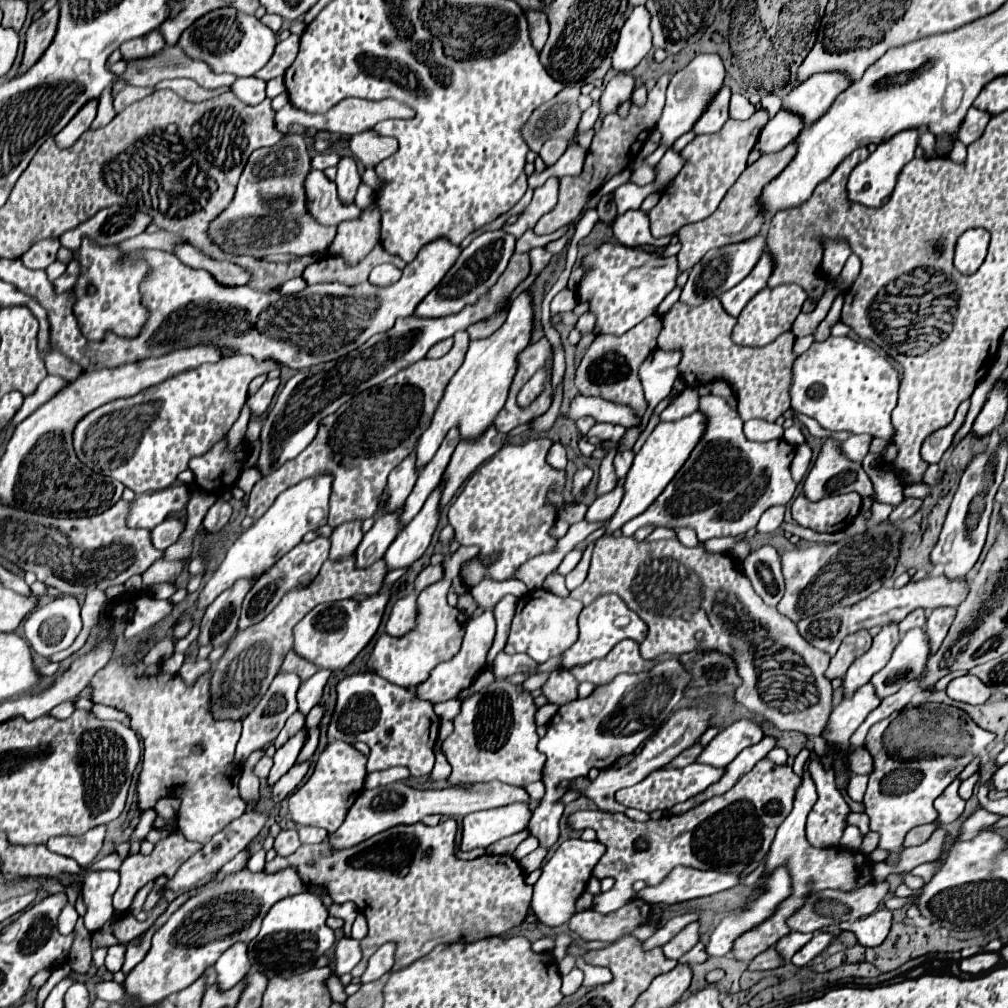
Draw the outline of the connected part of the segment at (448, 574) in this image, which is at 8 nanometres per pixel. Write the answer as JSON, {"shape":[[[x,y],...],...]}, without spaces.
{"shape":[[[473,546],[473,548],[459,548],[457,552],[453,552],[451,556],[447,556],[445,560],[443,560],[443,578],[447,578],[447,580],[453,580],[453,578],[457,578],[459,576],[459,566],[465,562],[465,560],[469,560],[469,558],[473,558],[477,554],[477,548]]]}

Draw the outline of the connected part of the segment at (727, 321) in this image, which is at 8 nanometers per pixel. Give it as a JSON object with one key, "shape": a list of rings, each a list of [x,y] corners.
{"shape":[[[709,298],[701,306],[689,308],[681,302],[677,302],[665,316],[663,316],[663,330],[659,334],[659,350],[665,352],[681,352],[681,360],[679,360],[679,374],[685,382],[685,386],[691,388],[699,388],[703,384],[709,384],[713,380],[725,380],[733,392],[737,394],[739,400],[739,414],[743,420],[751,420],[751,418],[763,418],[767,422],[775,422],[779,416],[783,416],[785,410],[789,410],[789,382],[791,382],[791,366],[795,362],[795,356],[791,352],[795,336],[793,332],[789,334],[781,334],[781,338],[777,338],[775,342],[771,342],[765,348],[749,348],[749,346],[737,346],[731,338],[729,332],[735,326],[737,318],[727,314],[719,302],[719,298]]]}

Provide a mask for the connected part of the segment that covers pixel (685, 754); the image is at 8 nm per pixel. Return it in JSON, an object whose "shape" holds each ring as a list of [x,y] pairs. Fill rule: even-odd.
{"shape":[[[699,744],[691,746],[689,750],[683,750],[677,758],[673,758],[673,760],[667,764],[667,768],[683,768],[683,766],[687,766],[687,764],[695,762],[697,752],[701,752],[701,750],[703,750],[703,746],[699,746]]]}

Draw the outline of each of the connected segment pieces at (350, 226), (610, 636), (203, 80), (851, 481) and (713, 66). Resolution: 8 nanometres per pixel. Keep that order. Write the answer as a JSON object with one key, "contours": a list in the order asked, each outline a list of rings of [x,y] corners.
{"contours":[[[[369,206],[367,210],[363,210],[357,220],[341,222],[329,248],[329,254],[341,256],[349,266],[359,264],[379,244],[381,214],[377,214],[375,206]]],[[[605,594],[601,598],[597,598],[593,604],[585,606],[581,616],[579,616],[579,638],[577,642],[565,650],[563,654],[563,668],[569,670],[571,666],[577,664],[587,664],[595,658],[605,658],[607,652],[621,640],[625,638],[633,638],[637,642],[643,642],[647,636],[647,624],[633,612],[627,608],[627,604],[613,594]]],[[[171,46],[165,48],[161,54],[155,54],[153,58],[143,60],[131,60],[129,68],[123,78],[129,80],[133,86],[149,86],[153,88],[157,82],[165,78],[193,78],[203,88],[219,88],[219,86],[231,86],[236,77],[233,74],[213,74],[205,62],[195,62],[187,58],[181,48]]],[[[827,440],[809,470],[803,482],[803,494],[807,500],[817,502],[827,494],[835,492],[841,486],[841,492],[859,492],[861,496],[873,496],[873,486],[861,464],[851,462],[839,452],[839,444],[835,440]]],[[[699,54],[671,78],[667,88],[667,102],[661,118],[657,120],[657,130],[661,132],[663,146],[671,146],[681,134],[691,130],[693,122],[697,122],[705,106],[709,104],[709,98],[713,98],[713,94],[723,86],[723,78],[725,78],[725,68],[719,54]]]]}

